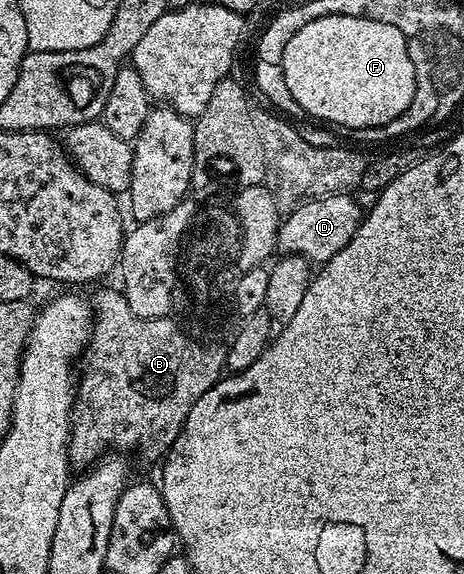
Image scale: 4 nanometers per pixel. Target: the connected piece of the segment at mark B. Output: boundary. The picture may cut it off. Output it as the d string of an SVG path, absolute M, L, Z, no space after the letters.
M118 288L115 289L103 289L96 295L95 299L93 297L91 337L81 357L81 376L77 381L75 408L71 418L71 444L67 447L67 460L79 471L86 470L88 467L94 465L108 450L127 451L123 449L136 449L145 460L157 460L156 462L158 462L166 454L167 450L170 449L172 443L175 442L180 431L182 431L189 411L193 411L193 403L197 403L197 399L201 399L201 395L205 395L205 391L209 391L209 387L213 387L221 380L221 373L218 373L218 370L222 370L225 365L220 360L220 352L216 352L215 349L201 349L198 345L187 341L186 337L179 336L179 333L176 332L173 319L170 319L168 316L142 317L141 315L133 315L133 311L129 311L129 303L126 296Z

